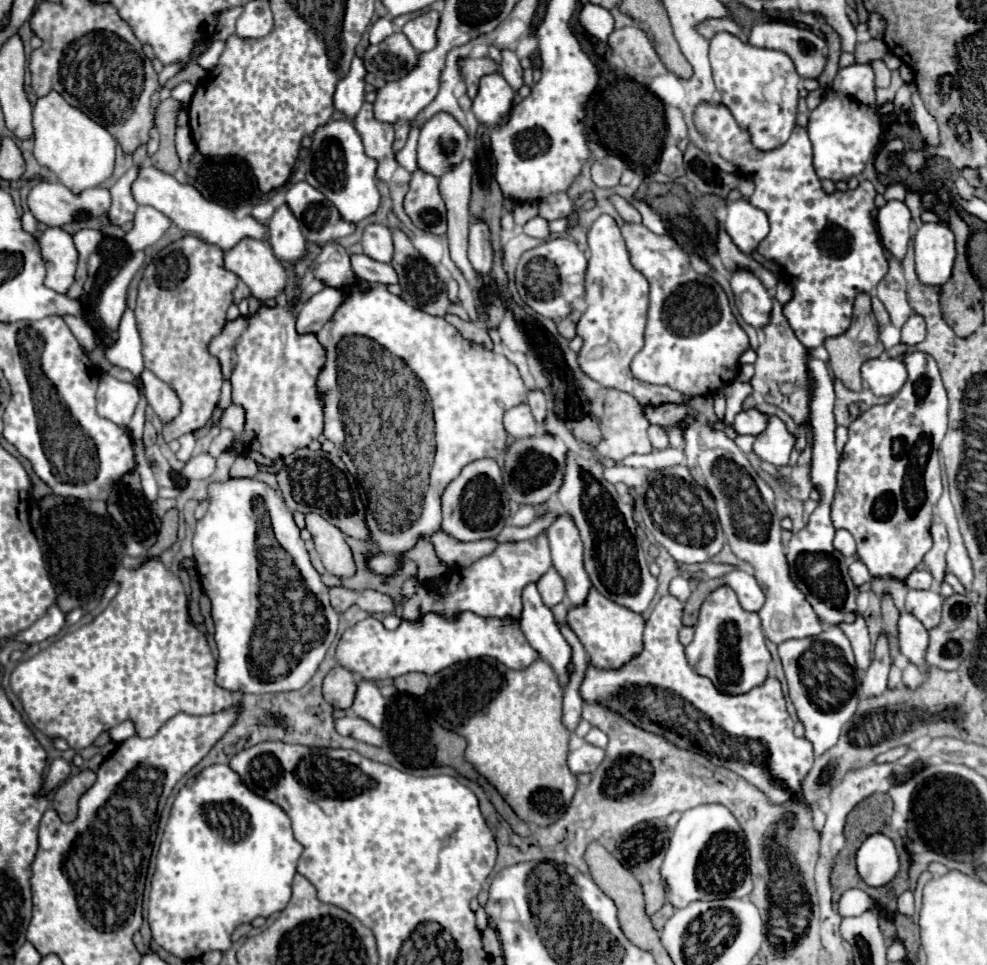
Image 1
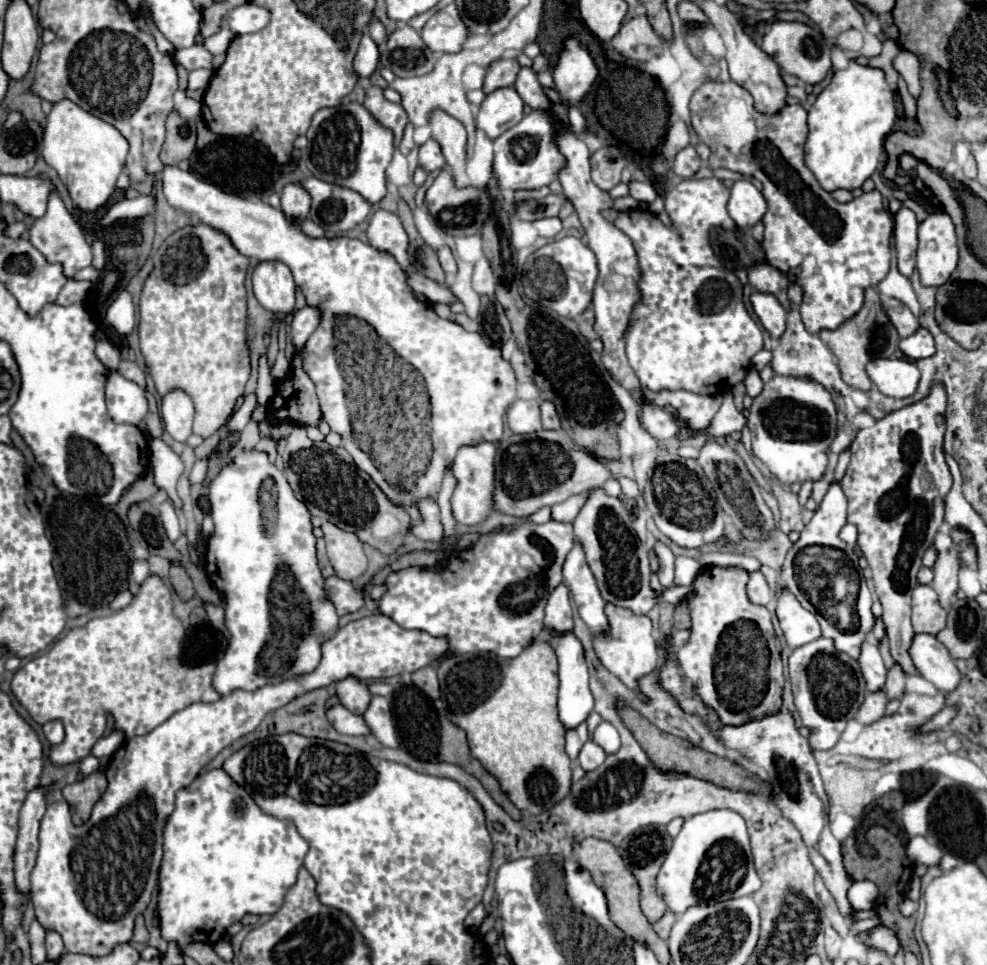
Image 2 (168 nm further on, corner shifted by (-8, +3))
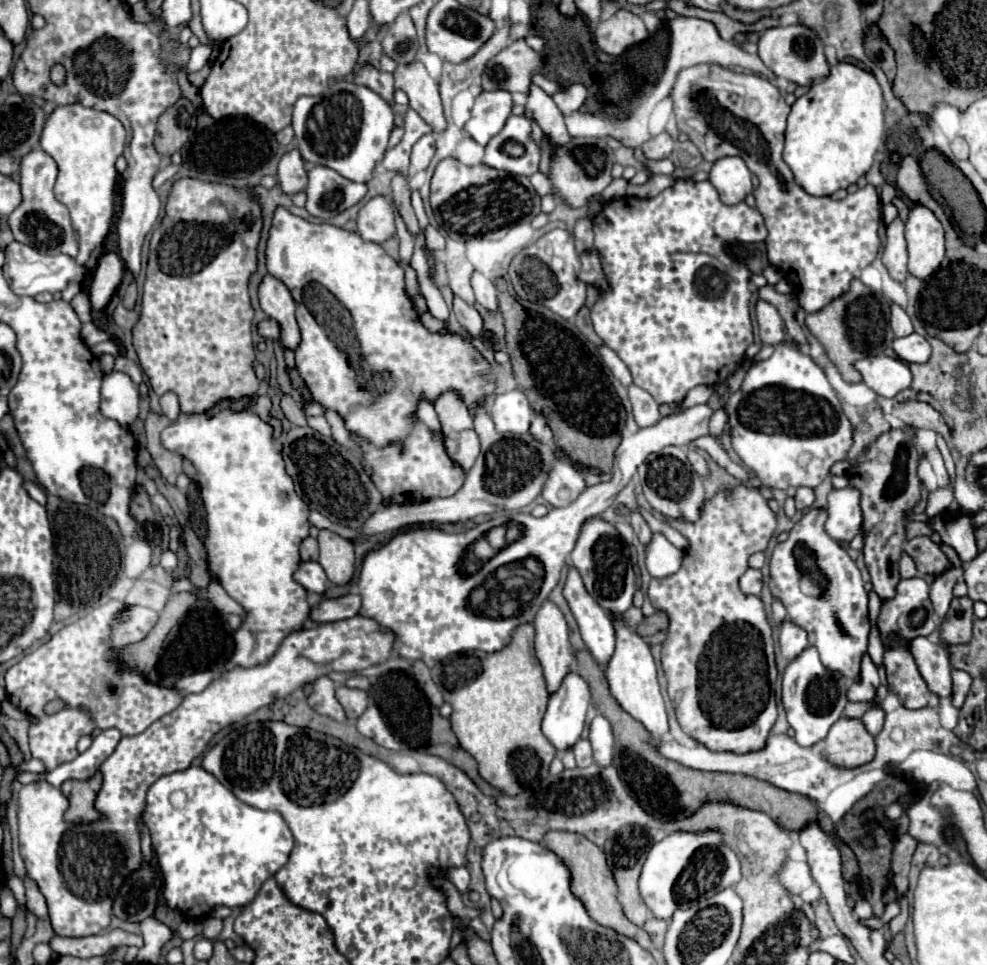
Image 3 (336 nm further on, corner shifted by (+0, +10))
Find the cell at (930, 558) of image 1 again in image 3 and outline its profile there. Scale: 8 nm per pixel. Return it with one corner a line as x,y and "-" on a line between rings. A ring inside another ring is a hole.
955,567
948,568
946,572
942,572
934,584
930,586
930,600
934,604
934,612
940,620
944,620
948,608
950,608
950,602
952,602
952,588
954,584
958,582
958,578
962,578
963,568

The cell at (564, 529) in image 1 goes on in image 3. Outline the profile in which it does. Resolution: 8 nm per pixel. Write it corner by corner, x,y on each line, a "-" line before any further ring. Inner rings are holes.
570,568
566,586
564,586
564,598
568,600
568,606
578,622
582,640
590,654
596,658
596,662
606,668
608,660
614,654
614,624
612,616
604,612
598,602
584,590
582,578
576,568

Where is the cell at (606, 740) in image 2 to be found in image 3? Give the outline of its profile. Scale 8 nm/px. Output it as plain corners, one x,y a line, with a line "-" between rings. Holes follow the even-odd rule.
596,716
590,724
590,736
588,736
592,750
594,750
594,764
600,768
610,766
612,762
612,746
614,746
614,738
612,738
612,726
604,716

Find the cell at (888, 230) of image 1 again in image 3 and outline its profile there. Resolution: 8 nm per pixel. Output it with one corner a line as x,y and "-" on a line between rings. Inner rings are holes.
896,218
886,228
886,246
882,252
882,262
894,280
898,280
898,282
906,280
908,252
906,252
906,240
904,240
904,222
900,218

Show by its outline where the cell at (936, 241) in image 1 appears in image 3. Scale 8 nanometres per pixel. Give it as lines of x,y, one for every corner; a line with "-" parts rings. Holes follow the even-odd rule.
914,206
906,220
908,272
916,278
928,278
944,260
944,230
926,206

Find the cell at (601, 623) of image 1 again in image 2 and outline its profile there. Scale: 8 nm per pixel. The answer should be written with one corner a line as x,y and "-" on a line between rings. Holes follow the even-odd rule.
606,603
606,617
608,617
608,629
602,633
592,635
594,651
600,659
600,663
620,677
626,685
636,687
636,679
652,673
658,665
658,651
656,651
656,639
652,635
652,621
646,615
636,615
630,609

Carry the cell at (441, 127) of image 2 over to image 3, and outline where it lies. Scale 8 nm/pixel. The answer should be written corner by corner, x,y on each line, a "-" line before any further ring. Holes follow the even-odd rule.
420,60
400,64
394,72
394,86
408,94
410,108
414,108
432,128
436,130
446,128
438,84
428,76

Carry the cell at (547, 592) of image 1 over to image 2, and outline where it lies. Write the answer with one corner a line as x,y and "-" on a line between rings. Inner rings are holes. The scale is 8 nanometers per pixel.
560,583
548,597
544,627
556,631
572,629
572,607
570,607
570,591
564,583

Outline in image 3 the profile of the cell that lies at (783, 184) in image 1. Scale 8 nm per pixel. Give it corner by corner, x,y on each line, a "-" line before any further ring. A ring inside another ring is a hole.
696,64
678,72
676,82
672,86
672,102
678,120
678,130
690,136
690,140
704,154
704,160
716,162
716,158
740,156
744,158
750,172
758,176
760,184
754,196
756,208
764,216
764,222
768,226
768,236
764,240
768,248
768,258
770,264
774,264
792,284
800,306
806,312
816,312
840,294
844,294
850,282
854,278
860,278
860,270
876,258
880,248
878,226
882,222
882,204
876,188
866,184
858,192
848,194
844,200
832,200
828,196
812,198
810,194
804,194
804,190
796,186
792,172
782,160
784,130
790,106
784,102
778,88
768,80
762,80
762,76
758,74
732,72
718,64

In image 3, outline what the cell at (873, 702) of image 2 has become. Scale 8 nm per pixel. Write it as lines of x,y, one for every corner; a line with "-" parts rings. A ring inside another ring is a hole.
840,718
820,744
822,758
836,768
854,770
872,762
876,754
874,738
866,732
860,720

